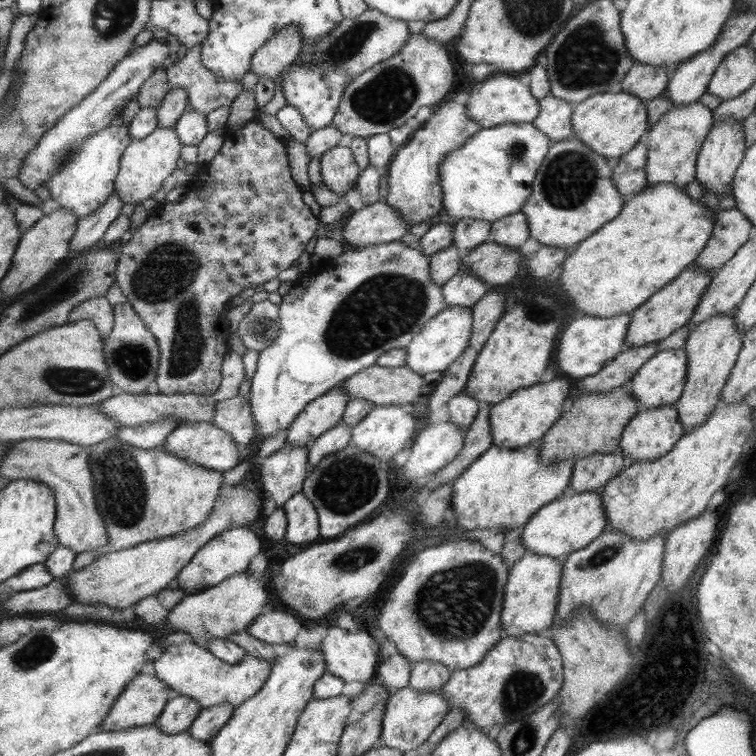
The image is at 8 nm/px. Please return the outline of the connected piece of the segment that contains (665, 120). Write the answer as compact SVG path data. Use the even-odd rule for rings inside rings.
M699 100L692 104L673 106L664 116L661 116L646 132L648 184L656 186L659 182L670 182L678 188L686 189L686 186L696 179L698 153L714 123L713 110L702 105Z

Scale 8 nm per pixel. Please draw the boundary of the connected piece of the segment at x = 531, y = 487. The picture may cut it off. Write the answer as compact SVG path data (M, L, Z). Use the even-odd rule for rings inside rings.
M532 443L508 449L493 444L452 482L451 507L466 531L499 526L512 533L568 488L573 464L574 460L542 464L539 450Z

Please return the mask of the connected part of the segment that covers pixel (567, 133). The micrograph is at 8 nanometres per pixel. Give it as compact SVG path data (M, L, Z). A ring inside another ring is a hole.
M550 94L539 100L540 112L531 122L546 133L551 142L560 142L574 137L571 123L574 104L558 99Z

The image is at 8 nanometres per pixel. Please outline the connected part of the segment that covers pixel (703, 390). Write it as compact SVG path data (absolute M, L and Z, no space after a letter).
M734 311L731 314L711 316L704 322L698 322L697 326L689 331L684 346L687 354L686 382L680 398L673 403L685 433L688 429L700 426L708 420L742 348L744 332L735 326L733 314Z

